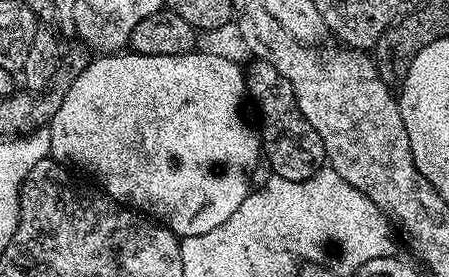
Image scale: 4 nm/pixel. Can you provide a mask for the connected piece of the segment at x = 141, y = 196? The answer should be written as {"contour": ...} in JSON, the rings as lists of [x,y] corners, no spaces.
{"contour":[[[195,49],[172,57],[102,53],[91,58],[84,71],[71,81],[67,95],[51,116],[50,153],[63,165],[74,162],[95,175],[97,186],[110,198],[149,213],[179,240],[200,237],[200,233],[224,225],[252,190],[250,174],[258,159],[260,163],[262,140],[242,116],[242,99],[244,103],[246,98],[243,64],[210,51]]]}

